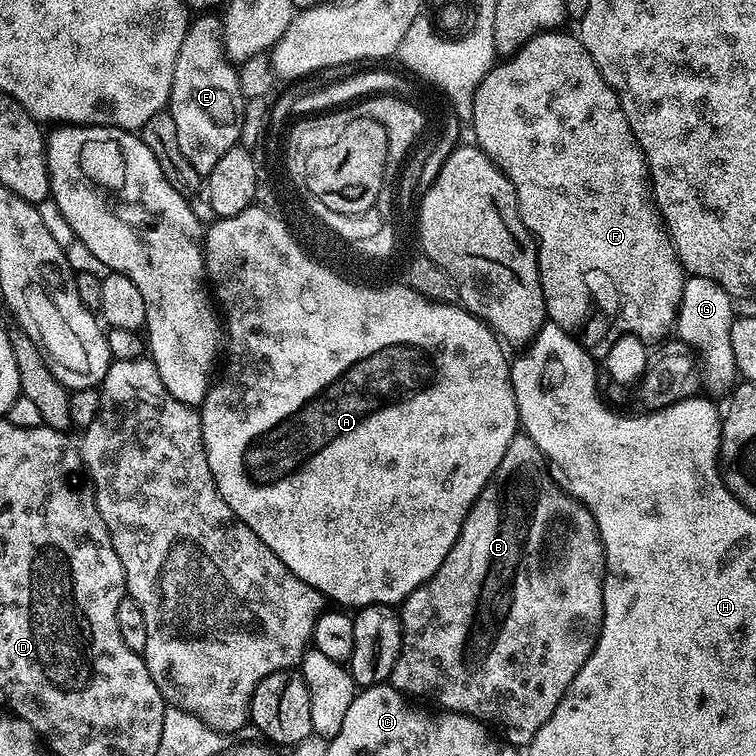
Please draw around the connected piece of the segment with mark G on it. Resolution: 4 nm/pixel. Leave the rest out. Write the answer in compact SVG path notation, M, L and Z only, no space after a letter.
M688 276L684 281L680 309L676 315L674 332L686 346L696 353L699 371L702 373L702 384L713 392L713 397L731 393L738 383L734 346L730 346L730 330L734 319L732 312L734 297L718 282L710 282L710 278Z

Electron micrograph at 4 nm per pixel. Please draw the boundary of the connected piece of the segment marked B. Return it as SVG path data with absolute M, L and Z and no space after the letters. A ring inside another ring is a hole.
M518 434L512 439L498 470L486 482L486 486L472 503L472 508L462 522L462 530L458 534L454 546L450 546L450 554L446 554L442 566L438 566L436 573L426 583L415 588L402 601L402 607L398 612L402 629L402 643L390 677L392 687L398 689L399 692L412 698L425 696L426 699L433 700L436 703L433 705L439 706L441 709L473 716L474 719L491 726L507 743L513 746L531 744L534 734L538 734L538 730L542 730L546 718L550 718L550 714L554 714L554 706L558 706L558 702L562 702L570 682L574 682L578 670L582 670L586 658L590 658L590 654L596 649L596 640L600 636L600 627L604 621L604 574L606 569L604 566L604 547L600 541L600 531L596 520L586 505L581 504L579 500L569 495L561 485L560 489L552 481L547 467L549 468L546 457L540 453L538 446L534 446L530 437ZM559 516L565 516L568 519L568 541L564 544L564 553L556 560L556 564L560 568L544 568L543 562L540 561L540 551L544 548L544 535L547 534L552 520L558 519Z

